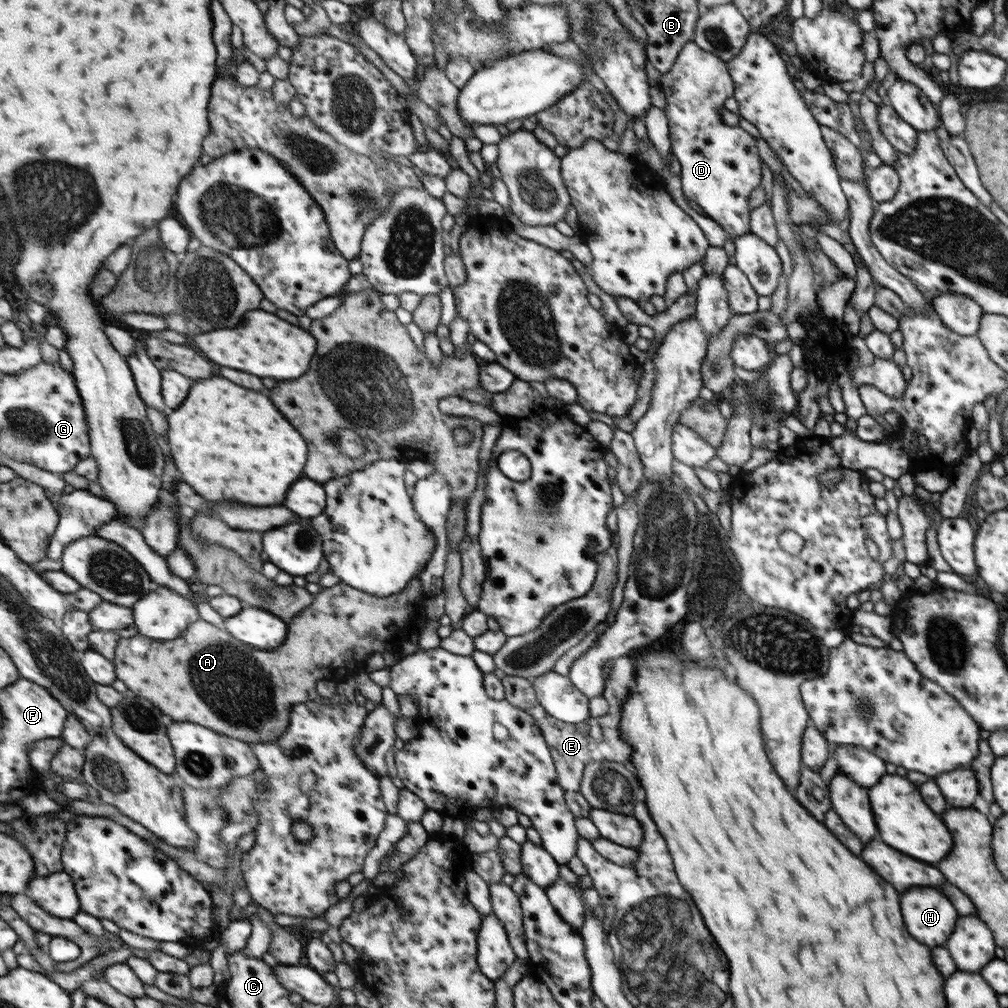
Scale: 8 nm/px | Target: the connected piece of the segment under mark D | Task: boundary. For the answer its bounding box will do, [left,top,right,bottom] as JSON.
[658,40,761,256]

